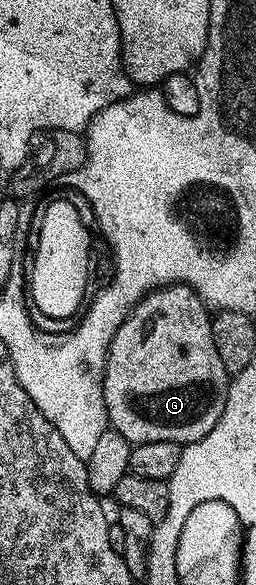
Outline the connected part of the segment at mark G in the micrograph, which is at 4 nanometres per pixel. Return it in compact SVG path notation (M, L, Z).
M190 284L185 285L164 285L161 289L155 289L146 297L140 297L135 301L131 314L117 327L117 335L113 335L113 343L109 343L107 352L107 366L103 372L103 402L107 408L107 419L110 428L117 430L125 439L135 445L149 443L150 441L168 441L178 445L191 445L194 441L200 441L207 437L213 427L221 419L221 411L225 411L225 403L229 396L229 374L225 363L221 363L221 355L217 355L217 343L213 343L213 327L211 326L212 314L201 299L191 290Z

